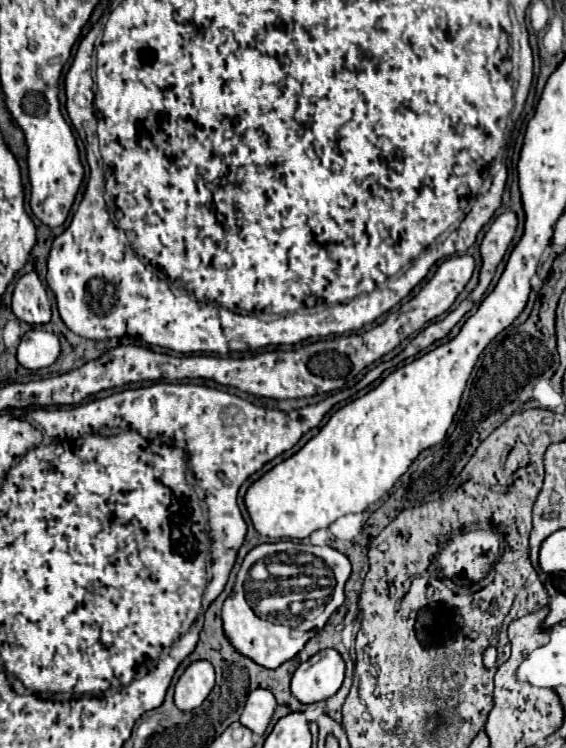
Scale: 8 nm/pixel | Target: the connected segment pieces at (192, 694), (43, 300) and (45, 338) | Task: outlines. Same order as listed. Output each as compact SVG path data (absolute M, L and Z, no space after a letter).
M196 660L186 666L176 682L174 702L180 710L198 708L214 688L214 668L208 660Z
M28 272L16 282L12 294L12 312L18 320L28 322L32 326L42 326L50 322L52 304L36 272Z
M34 328L22 336L18 346L18 362L28 370L40 370L56 362L60 354L60 338L54 332Z

